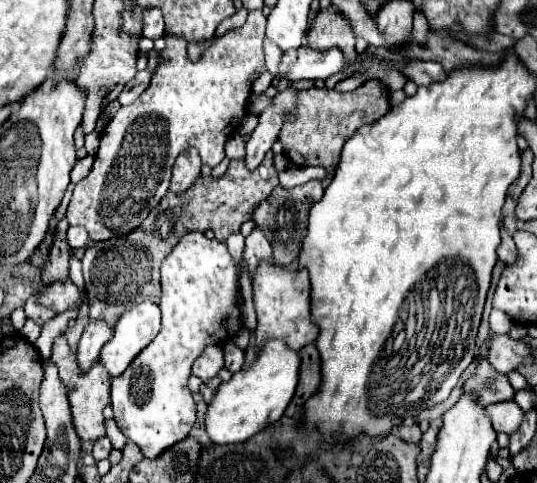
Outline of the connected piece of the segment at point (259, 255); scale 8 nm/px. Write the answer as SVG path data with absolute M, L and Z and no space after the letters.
M255 228L255 230L245 238L245 254L243 254L243 258L245 258L247 264L249 264L251 276L253 276L255 268L257 268L257 264L259 264L261 260L273 258L271 244L269 244L269 240L263 236L261 228Z

